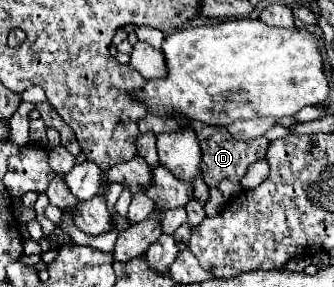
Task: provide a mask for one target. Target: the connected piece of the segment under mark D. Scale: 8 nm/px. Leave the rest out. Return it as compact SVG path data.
M193 121L189 125L197 133L197 139L199 139L202 153L201 171L203 171L203 179L207 185L219 185L223 179L239 183L241 177L245 177L247 167L251 163L263 159L263 155L267 153L267 147L269 147L267 137L259 137L259 139L251 139L251 141L239 141L239 139L231 137L231 133L225 127L211 127L211 125L193 123Z

